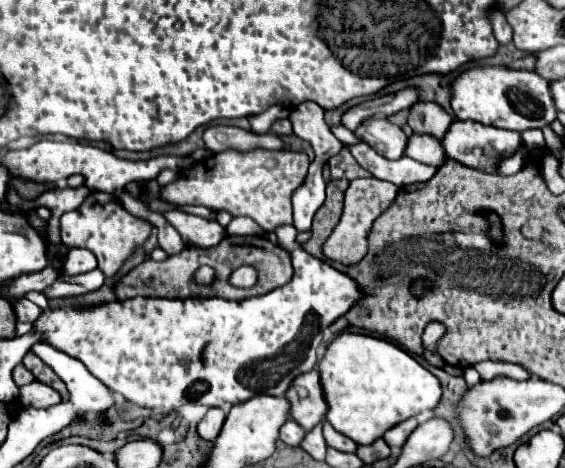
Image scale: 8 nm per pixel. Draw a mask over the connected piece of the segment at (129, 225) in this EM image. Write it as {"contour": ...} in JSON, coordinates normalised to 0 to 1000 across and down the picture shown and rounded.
{"contour":[[[161,412],[140,447],[108,459],[108,515],[122,528],[158,532],[175,562],[186,592],[200,592],[218,558],[235,545],[239,528],[253,524],[267,498],[267,476],[225,455],[200,417]]]}

